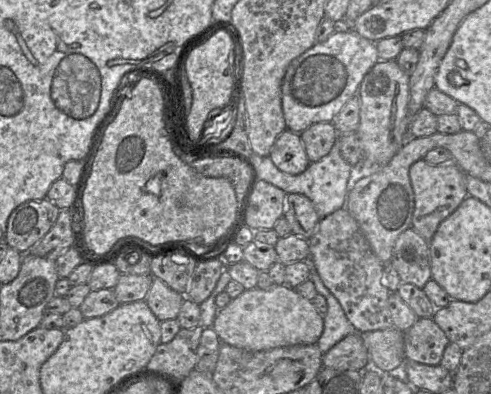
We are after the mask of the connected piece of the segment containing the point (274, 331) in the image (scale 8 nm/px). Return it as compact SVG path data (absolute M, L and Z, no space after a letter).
M286 284L273 285L267 290L258 287L245 290L218 310L212 326L222 343L248 351L316 344L323 327L323 317L311 300Z

